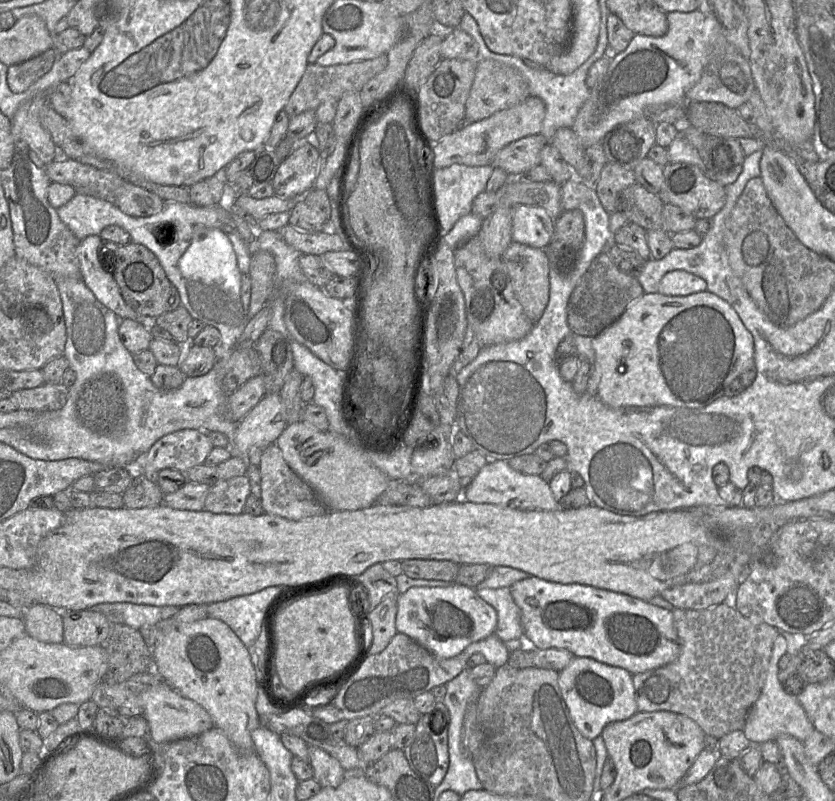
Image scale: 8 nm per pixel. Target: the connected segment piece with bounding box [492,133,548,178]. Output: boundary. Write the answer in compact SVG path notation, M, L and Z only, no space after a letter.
M540 133L524 137L502 148L492 165L503 169L511 178L521 177L540 164L540 152L547 143Z

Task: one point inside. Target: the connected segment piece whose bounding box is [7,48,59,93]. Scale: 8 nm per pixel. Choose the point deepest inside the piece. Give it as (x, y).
(20, 77)

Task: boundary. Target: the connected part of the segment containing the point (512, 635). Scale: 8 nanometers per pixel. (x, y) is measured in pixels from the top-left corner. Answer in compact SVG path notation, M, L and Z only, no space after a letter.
M509 587L473 588L477 595L497 612L495 635L506 642L524 637L519 607L513 600Z

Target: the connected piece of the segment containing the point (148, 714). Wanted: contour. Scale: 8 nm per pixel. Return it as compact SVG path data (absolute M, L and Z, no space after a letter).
M165 681L142 693L142 707L143 716L149 724L152 742L167 743L190 738L215 726L213 719L201 705L183 697Z

